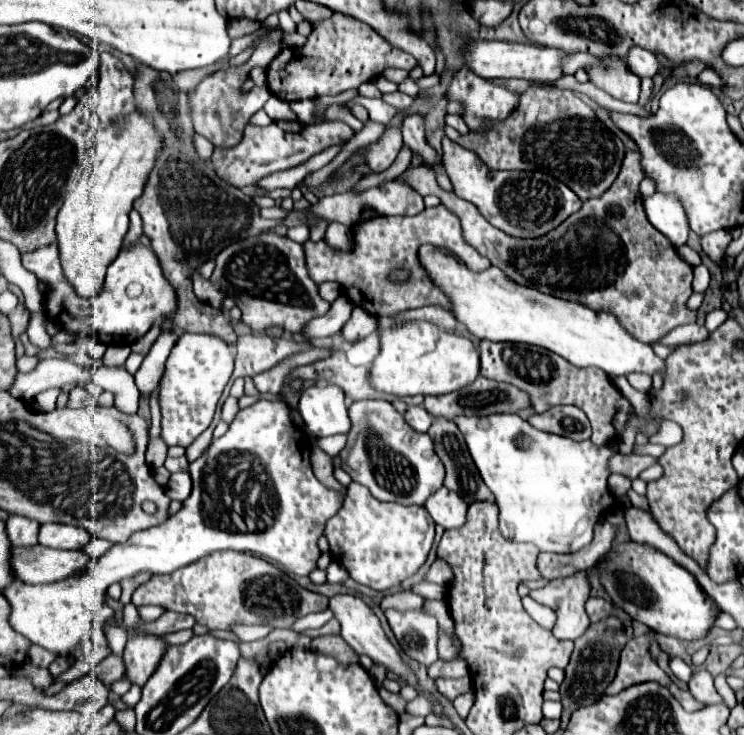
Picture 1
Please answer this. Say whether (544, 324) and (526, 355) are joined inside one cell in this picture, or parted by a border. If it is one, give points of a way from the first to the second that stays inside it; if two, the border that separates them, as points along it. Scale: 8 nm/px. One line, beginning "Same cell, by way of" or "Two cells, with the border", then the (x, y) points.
Two cells, with the border (478, 341), (518, 342), (540, 346), (562, 356), (565, 360), (579, 368), (597, 367), (608, 374)

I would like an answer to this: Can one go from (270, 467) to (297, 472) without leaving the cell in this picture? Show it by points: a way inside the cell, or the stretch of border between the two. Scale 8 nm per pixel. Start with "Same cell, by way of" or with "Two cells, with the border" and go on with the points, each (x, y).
Same cell, by way of (284, 469)

